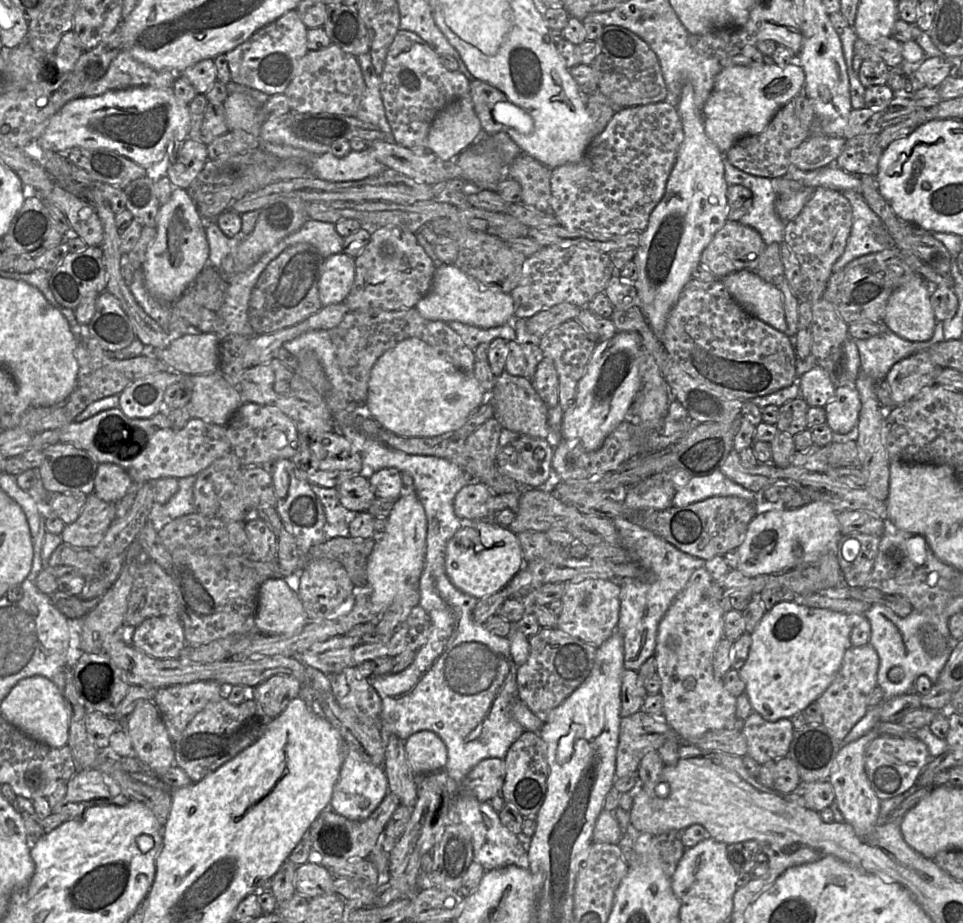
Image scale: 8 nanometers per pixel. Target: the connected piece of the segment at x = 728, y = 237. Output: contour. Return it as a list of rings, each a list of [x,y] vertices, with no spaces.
[[[728,221],[702,252],[700,265],[708,268],[715,276],[726,276],[742,269],[752,270],[765,248],[766,244],[757,230],[739,221]]]

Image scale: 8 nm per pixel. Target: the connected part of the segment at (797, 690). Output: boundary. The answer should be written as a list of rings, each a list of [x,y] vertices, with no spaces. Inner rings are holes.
[[[781,602],[766,612],[752,635],[750,652],[739,674],[745,682],[753,712],[768,722],[791,719],[816,702],[834,681],[850,647],[853,618],[845,613],[828,609],[810,608],[796,602]]]

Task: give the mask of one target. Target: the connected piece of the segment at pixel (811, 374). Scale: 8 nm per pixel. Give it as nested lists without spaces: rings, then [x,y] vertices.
[[[820,366],[803,372],[797,380],[802,397],[809,407],[824,407],[833,398],[836,386]]]

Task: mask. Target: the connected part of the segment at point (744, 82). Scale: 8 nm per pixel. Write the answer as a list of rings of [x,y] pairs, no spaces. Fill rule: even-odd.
[[[765,61],[759,66],[723,67],[702,108],[705,132],[725,154],[739,139],[762,133],[775,114],[802,93],[804,84],[804,70],[797,62],[778,65]]]

